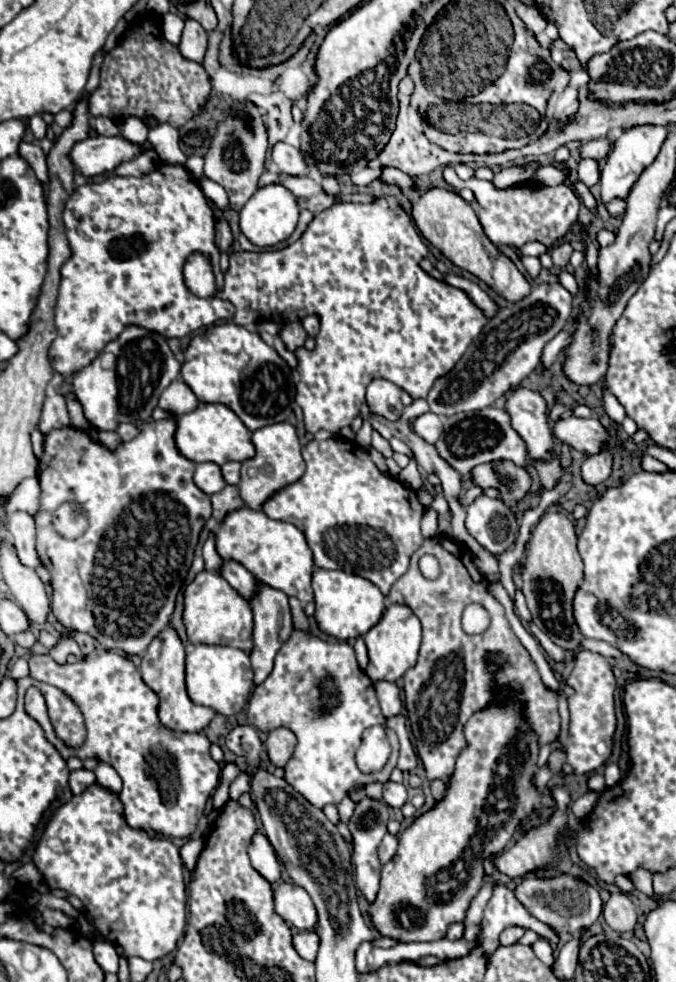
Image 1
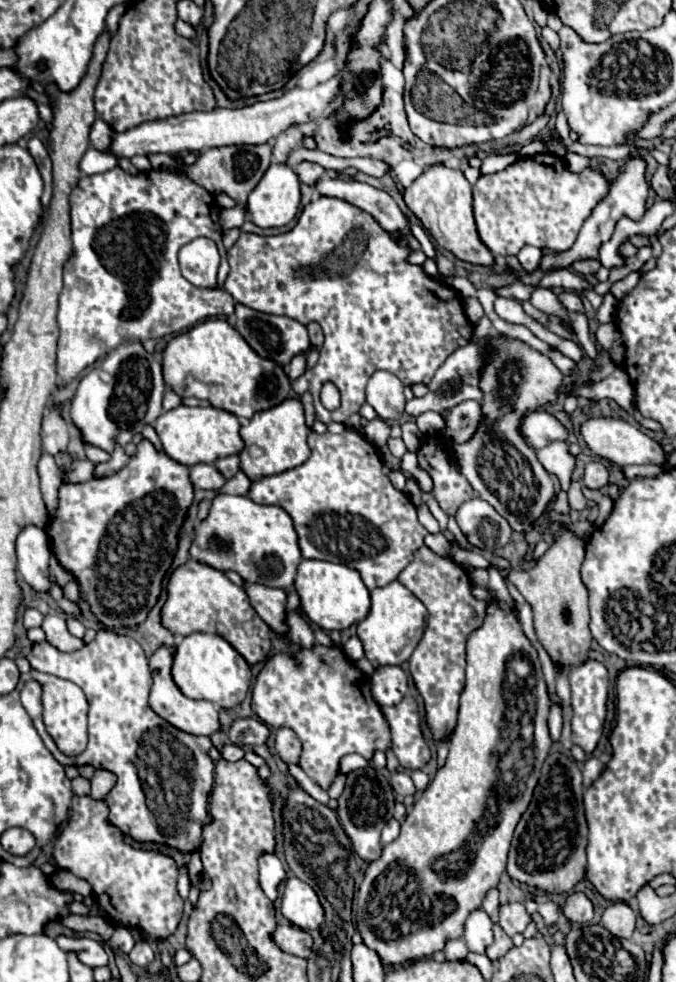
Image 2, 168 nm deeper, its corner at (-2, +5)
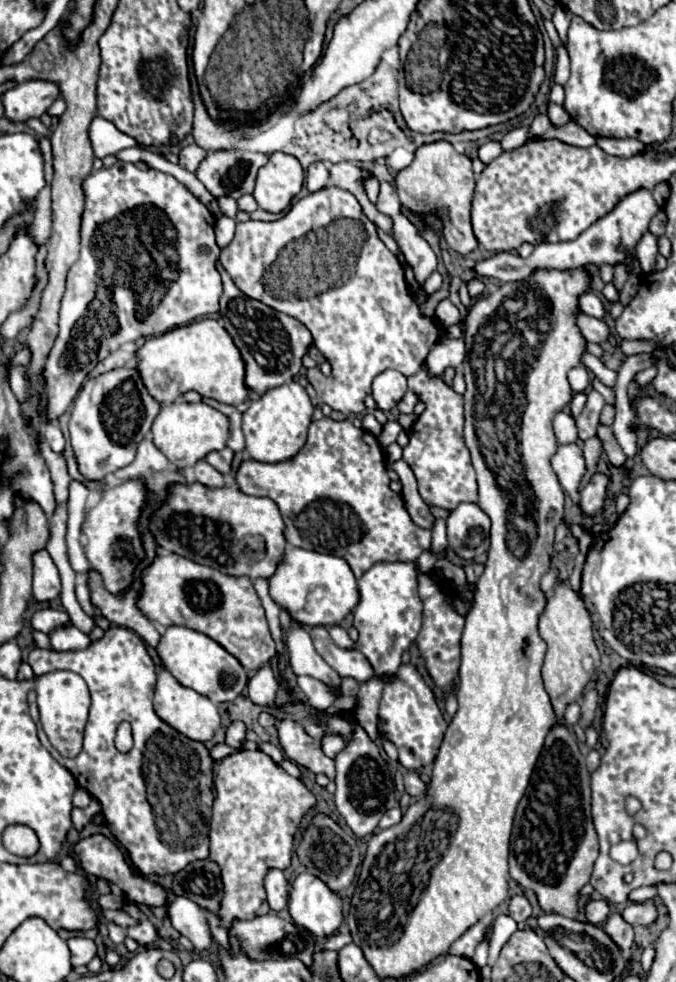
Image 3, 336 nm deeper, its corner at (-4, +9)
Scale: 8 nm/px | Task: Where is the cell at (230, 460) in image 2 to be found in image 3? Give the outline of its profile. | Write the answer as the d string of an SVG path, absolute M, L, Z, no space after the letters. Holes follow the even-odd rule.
M223 448L223 450L217 450L217 452L209 452L205 460L207 460L215 470L219 470L221 474L229 474L229 472L231 472L233 456L235 456L235 452L233 452L231 448Z

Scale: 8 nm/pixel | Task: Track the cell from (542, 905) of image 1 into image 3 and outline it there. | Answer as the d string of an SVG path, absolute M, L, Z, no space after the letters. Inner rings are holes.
M591 900L585 906L585 918L591 924L601 924L609 916L609 904L605 900Z

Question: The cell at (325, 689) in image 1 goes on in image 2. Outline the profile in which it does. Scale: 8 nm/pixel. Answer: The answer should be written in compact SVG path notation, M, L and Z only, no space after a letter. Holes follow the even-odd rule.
M339 644L271 656L255 680L251 706L265 724L289 726L297 734L303 744L299 766L325 790L339 772L341 756L357 752L371 760L375 750L391 748L389 724L371 698L369 678L347 662Z

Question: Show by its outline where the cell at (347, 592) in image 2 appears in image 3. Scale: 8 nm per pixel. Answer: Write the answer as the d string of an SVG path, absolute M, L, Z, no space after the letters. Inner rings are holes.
M291 546L285 550L283 564L279 564L269 580L269 594L303 626L335 626L353 612L361 600L357 580L343 558Z

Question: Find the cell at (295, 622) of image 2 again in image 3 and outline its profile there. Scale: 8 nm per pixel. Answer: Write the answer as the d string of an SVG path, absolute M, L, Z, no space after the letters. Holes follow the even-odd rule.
M313 626L311 628L311 640L317 650L317 654L341 676L341 678L353 678L359 684L371 680L373 668L369 660L359 650L341 650L333 644L329 632L325 626Z

